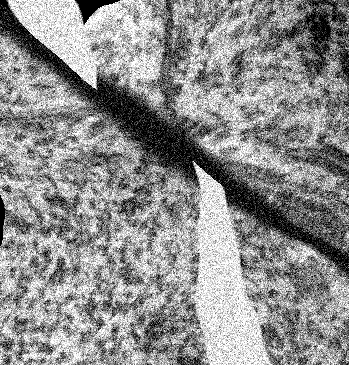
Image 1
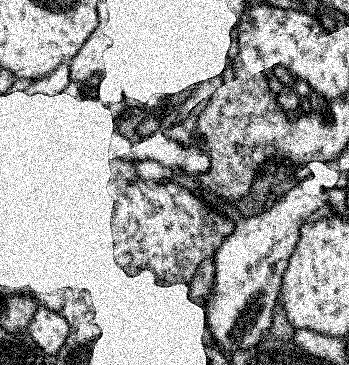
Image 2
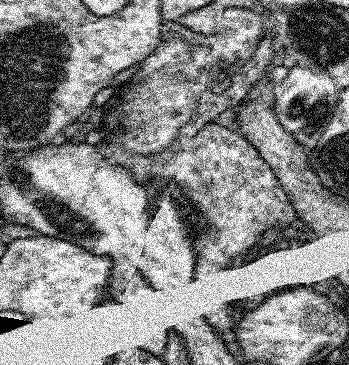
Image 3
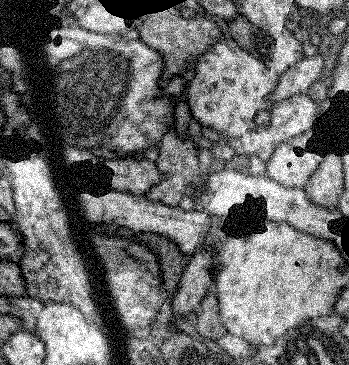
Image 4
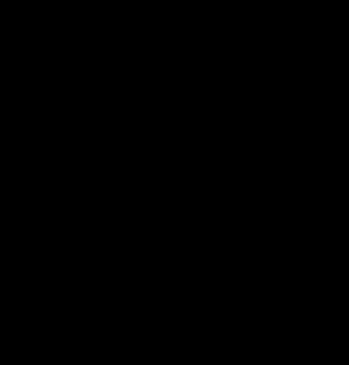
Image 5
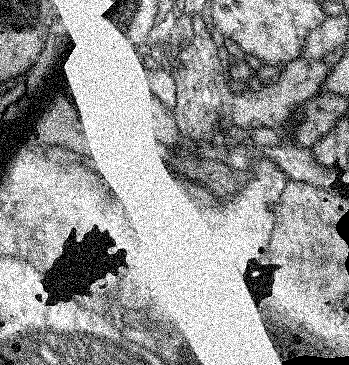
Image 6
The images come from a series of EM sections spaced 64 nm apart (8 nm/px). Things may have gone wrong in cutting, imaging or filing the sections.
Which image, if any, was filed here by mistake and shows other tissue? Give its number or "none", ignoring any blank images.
1

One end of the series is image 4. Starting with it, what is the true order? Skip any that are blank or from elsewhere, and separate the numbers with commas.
4, 6, 2, 3

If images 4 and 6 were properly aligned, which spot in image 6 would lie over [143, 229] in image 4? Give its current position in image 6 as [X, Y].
[179, 151]

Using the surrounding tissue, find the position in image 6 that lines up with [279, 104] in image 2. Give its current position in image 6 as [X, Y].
[223, 69]

